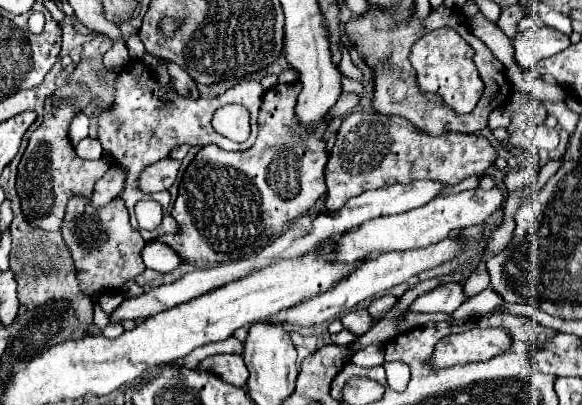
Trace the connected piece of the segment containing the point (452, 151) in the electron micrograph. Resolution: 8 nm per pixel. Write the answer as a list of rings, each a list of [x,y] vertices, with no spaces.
[[[349,114],[337,132],[335,146],[325,168],[327,196],[325,208],[337,212],[349,198],[389,184],[409,184],[413,180],[437,180],[445,186],[459,184],[469,176],[485,176],[485,170],[497,160],[495,148],[485,136],[443,134],[433,138],[419,132],[409,120],[385,114]]]

